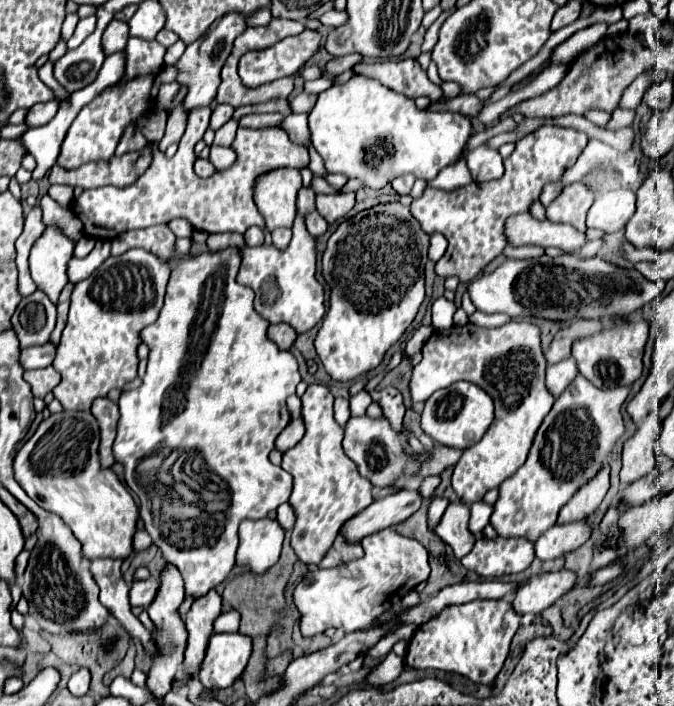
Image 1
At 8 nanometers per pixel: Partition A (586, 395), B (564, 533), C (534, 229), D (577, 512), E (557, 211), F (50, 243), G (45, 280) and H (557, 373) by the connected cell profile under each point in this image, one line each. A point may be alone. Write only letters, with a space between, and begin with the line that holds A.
A
B
C
D
E
F G
H

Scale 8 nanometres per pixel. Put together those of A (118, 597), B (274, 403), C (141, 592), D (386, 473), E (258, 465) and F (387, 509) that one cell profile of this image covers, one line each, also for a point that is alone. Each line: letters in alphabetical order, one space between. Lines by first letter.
A
B E
C
D
F

